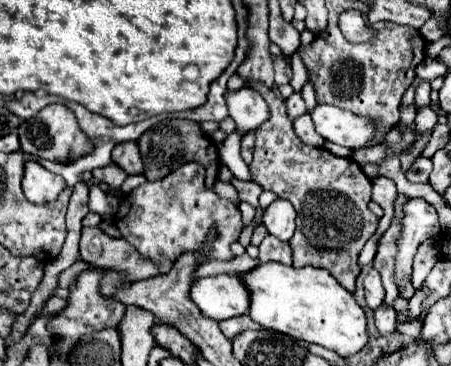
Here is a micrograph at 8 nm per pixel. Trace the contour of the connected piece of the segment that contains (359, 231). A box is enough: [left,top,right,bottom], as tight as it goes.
[248,84,378,292]

